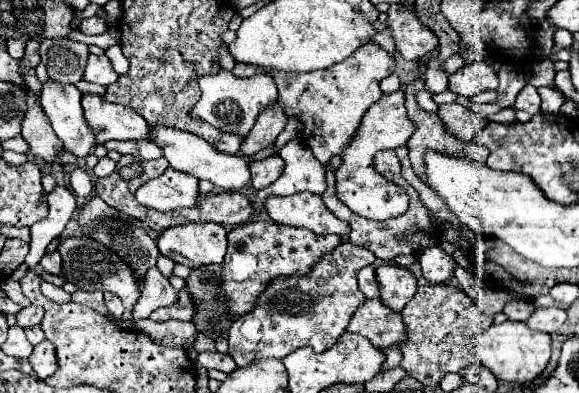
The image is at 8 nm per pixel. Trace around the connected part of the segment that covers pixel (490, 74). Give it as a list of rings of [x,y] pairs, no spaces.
[[[483,61],[467,63],[449,77],[449,89],[469,99],[473,99],[483,89],[497,89],[497,85],[499,81],[493,67]]]

